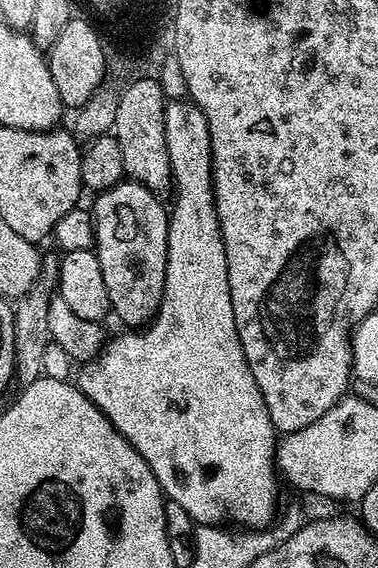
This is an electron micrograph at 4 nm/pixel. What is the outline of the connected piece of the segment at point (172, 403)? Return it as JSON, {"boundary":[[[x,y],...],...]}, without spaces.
{"boundary":[[[191,101],[185,103],[169,102],[164,108],[164,128],[166,129],[166,149],[170,153],[170,169],[172,170],[172,178],[174,180],[174,192],[176,191],[176,200],[173,201],[172,207],[170,203],[170,214],[168,216],[168,264],[166,265],[166,285],[164,286],[164,300],[160,302],[160,312],[156,314],[156,318],[143,329],[128,329],[117,339],[109,338],[106,346],[99,355],[90,363],[83,364],[79,368],[80,379],[78,378],[78,386],[80,392],[86,396],[91,403],[100,412],[105,415],[108,420],[114,425],[114,429],[118,429],[118,433],[122,433],[122,437],[126,437],[126,441],[130,441],[130,445],[134,445],[134,449],[146,461],[146,465],[150,465],[150,469],[154,473],[154,477],[158,481],[160,490],[164,492],[168,499],[178,501],[178,505],[182,505],[182,509],[186,509],[186,513],[190,513],[193,524],[196,525],[220,525],[225,521],[223,519],[233,519],[236,525],[244,529],[261,529],[267,527],[273,522],[274,516],[277,514],[278,506],[276,507],[276,479],[278,480],[278,464],[276,461],[276,449],[278,446],[278,432],[276,427],[270,421],[270,413],[266,409],[266,401],[262,401],[262,393],[258,389],[258,385],[254,381],[254,373],[250,373],[250,365],[246,365],[246,353],[242,353],[242,345],[238,341],[238,329],[234,325],[234,305],[230,301],[230,281],[226,273],[226,249],[222,245],[222,233],[220,232],[220,222],[216,216],[216,206],[214,205],[214,193],[212,192],[212,147],[210,143],[210,131],[206,125],[206,117],[200,112],[199,107]]]}

